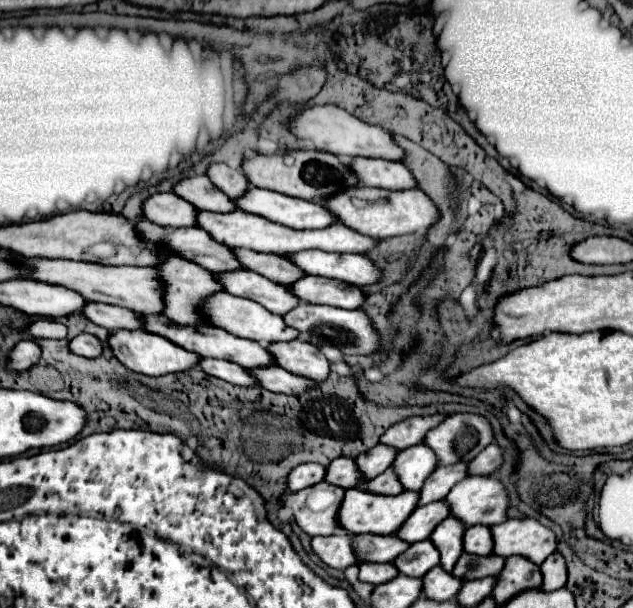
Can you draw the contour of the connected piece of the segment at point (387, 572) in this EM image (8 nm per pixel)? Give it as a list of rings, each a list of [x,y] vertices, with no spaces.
[[[362,562],[360,564],[360,574],[358,578],[362,582],[368,582],[372,586],[378,586],[378,584],[384,584],[384,582],[390,582],[392,578],[398,576],[398,570],[392,562],[386,562],[386,564],[372,564],[372,562]]]

